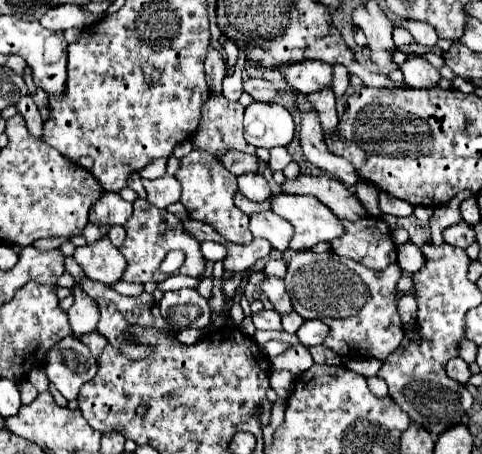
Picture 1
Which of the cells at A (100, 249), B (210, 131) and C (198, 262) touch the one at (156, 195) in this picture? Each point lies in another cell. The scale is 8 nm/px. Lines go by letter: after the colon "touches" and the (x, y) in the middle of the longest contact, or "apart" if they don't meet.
A: apart
B: apart
C: touches (154, 205)

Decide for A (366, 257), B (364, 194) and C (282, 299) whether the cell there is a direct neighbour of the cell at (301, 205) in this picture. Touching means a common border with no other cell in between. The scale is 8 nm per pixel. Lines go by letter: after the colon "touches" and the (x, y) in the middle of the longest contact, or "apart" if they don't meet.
A: touches (341, 234)
B: apart
C: apart

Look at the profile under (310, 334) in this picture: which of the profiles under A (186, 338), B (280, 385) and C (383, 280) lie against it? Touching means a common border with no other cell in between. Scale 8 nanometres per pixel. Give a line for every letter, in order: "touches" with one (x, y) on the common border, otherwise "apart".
A: apart
B: apart
C: touches (324, 324)

